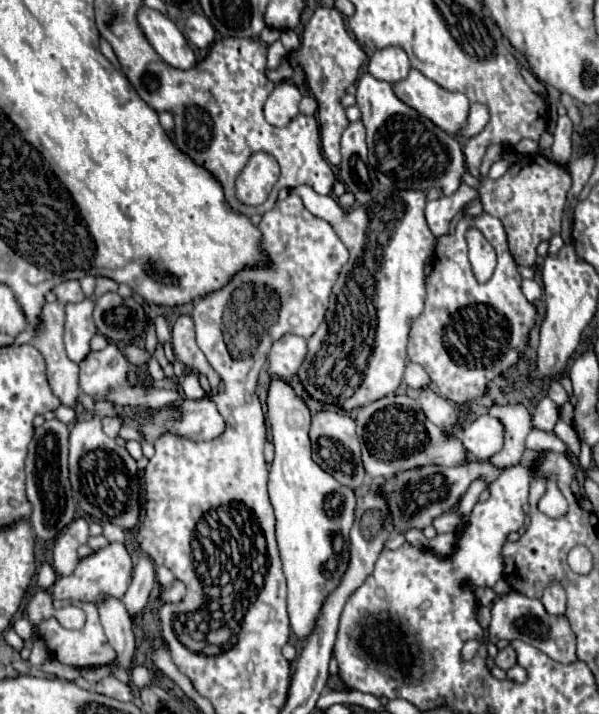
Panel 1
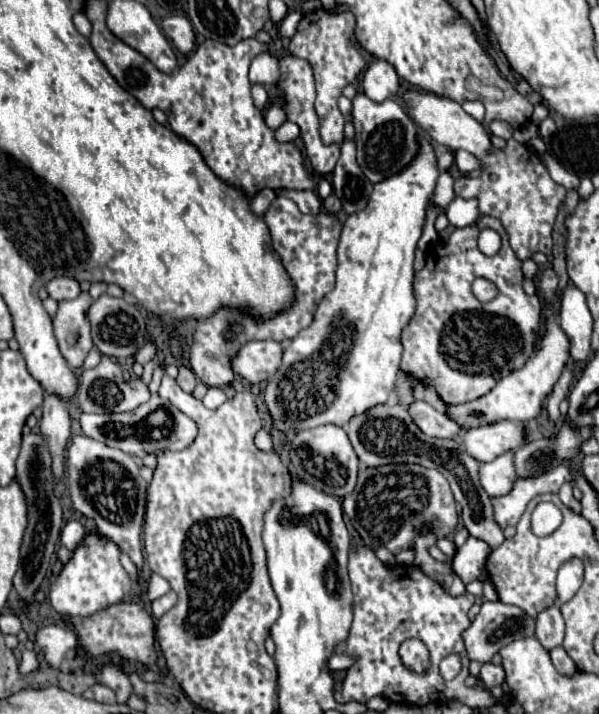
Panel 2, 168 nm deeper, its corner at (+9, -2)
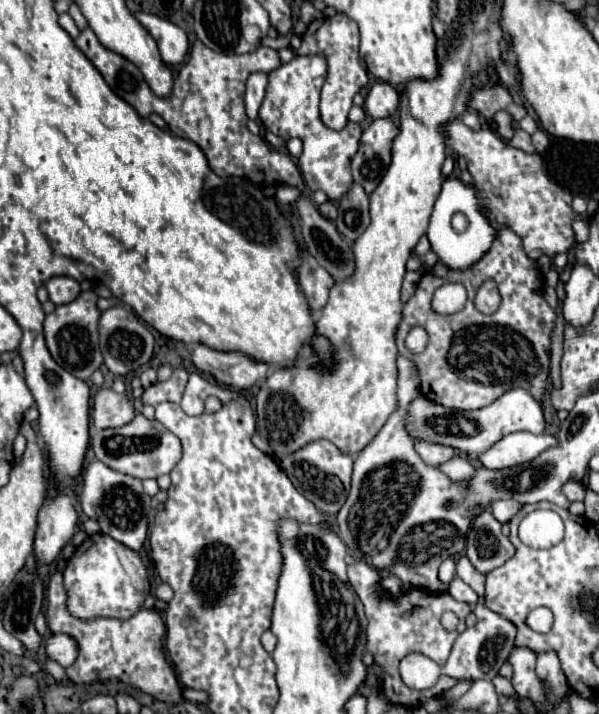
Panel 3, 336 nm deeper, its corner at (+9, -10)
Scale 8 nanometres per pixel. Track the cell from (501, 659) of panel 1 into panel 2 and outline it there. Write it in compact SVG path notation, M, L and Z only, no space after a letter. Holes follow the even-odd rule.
M483 664L481 666L481 672L479 672L479 680L483 684L483 688L491 690L493 686L501 686L503 680L505 680L505 672L501 666L495 666L495 664Z

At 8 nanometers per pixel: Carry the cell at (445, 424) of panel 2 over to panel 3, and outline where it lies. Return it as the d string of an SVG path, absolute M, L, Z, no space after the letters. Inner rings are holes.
M415 438L415 450L429 466L439 466L455 456L455 450L451 446L441 446L437 442L421 442L421 438Z

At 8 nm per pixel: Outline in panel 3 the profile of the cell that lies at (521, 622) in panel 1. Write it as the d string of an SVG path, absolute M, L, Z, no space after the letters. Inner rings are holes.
M479 606L473 610L477 616L477 624L473 628L467 628L459 638L455 640L451 648L451 656L443 668L443 674L459 678L459 680L493 680L501 668L501 664L507 660L511 650L515 648L515 634L517 626L509 622L505 616L489 610L487 606Z

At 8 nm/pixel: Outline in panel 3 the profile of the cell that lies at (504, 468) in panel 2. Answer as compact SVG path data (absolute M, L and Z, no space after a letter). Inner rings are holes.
M497 500L491 504L491 512L501 524L509 522L519 512L519 508L521 508L521 504L515 500Z

